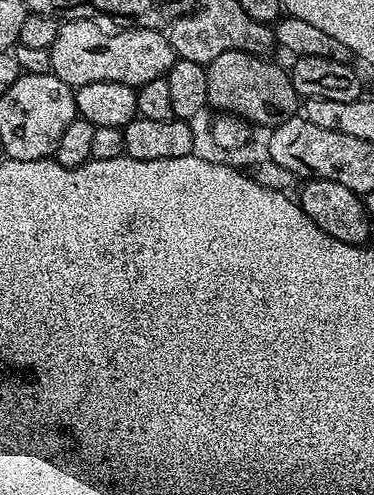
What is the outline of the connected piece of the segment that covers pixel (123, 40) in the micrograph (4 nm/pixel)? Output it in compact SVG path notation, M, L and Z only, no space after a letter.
M65 20L58 30L58 38L54 38L50 49L52 75L62 78L73 90L86 86L90 82L122 82L131 88L141 88L146 82L167 77L170 66L178 58L176 51L170 46L167 35L154 28L137 28L124 26L121 32L103 32L95 28L92 20Z

